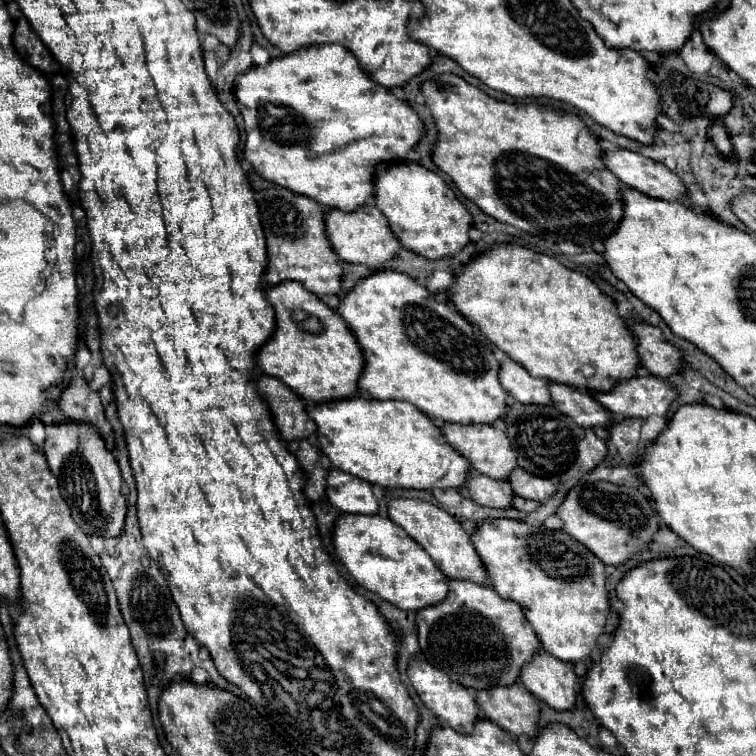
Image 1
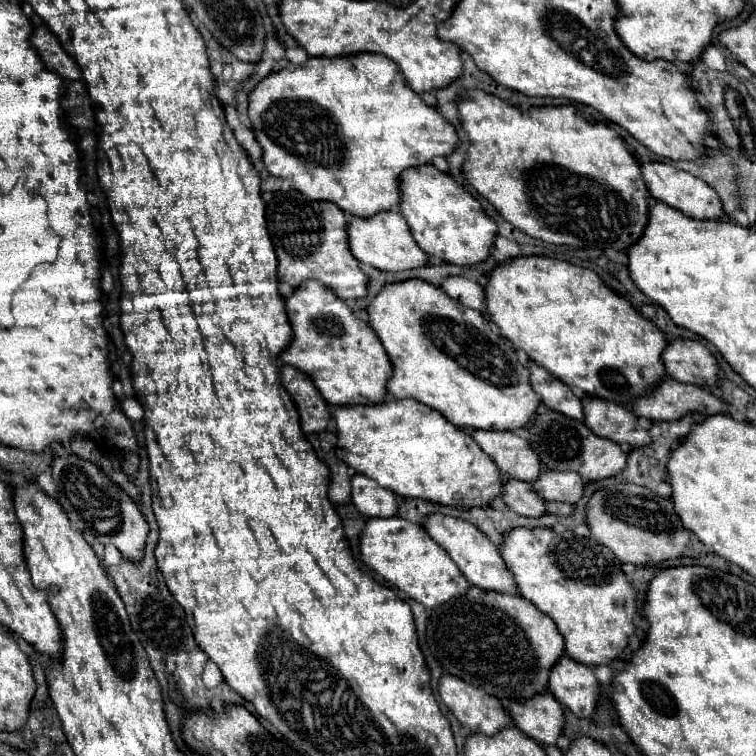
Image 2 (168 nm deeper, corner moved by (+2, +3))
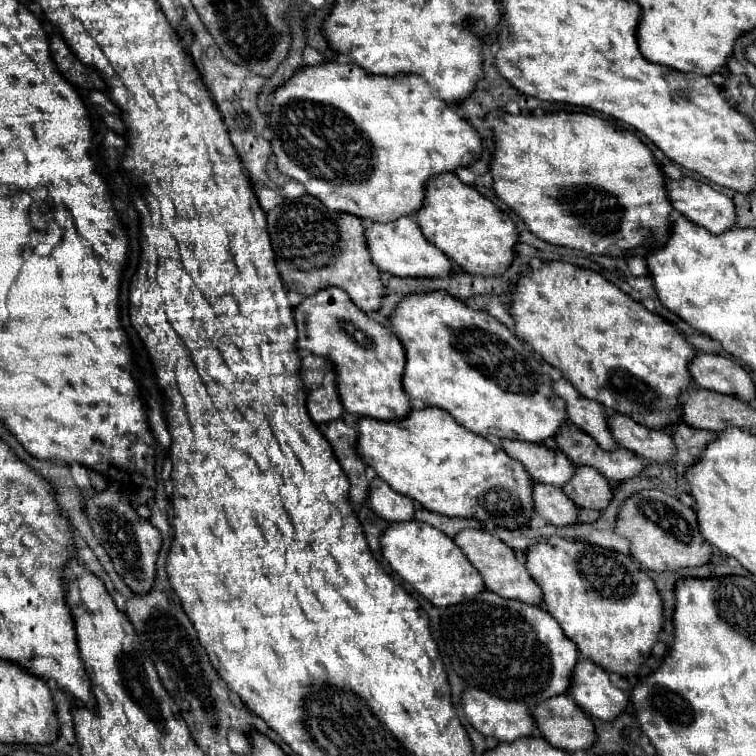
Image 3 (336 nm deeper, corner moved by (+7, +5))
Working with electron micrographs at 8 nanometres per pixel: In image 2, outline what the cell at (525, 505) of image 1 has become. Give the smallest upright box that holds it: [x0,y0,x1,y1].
[546,502,574,516]

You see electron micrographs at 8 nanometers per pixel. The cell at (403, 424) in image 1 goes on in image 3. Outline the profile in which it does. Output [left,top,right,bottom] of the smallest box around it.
[357,409,535,531]

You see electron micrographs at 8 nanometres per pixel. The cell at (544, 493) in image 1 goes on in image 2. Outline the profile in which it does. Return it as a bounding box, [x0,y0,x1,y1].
[534,471,584,505]

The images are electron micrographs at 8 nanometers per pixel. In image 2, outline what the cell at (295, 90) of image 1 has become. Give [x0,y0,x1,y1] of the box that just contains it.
[248,53,458,217]

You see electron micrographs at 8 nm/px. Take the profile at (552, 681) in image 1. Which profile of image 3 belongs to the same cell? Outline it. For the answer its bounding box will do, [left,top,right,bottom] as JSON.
[569,659,629,721]

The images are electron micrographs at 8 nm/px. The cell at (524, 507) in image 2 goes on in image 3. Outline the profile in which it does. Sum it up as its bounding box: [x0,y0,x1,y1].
[535,483,579,525]

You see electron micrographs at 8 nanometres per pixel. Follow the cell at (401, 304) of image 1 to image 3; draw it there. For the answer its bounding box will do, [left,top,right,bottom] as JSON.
[391,291,569,443]

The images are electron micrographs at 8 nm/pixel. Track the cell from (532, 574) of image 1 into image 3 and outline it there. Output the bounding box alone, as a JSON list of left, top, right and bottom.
[525,537,665,677]

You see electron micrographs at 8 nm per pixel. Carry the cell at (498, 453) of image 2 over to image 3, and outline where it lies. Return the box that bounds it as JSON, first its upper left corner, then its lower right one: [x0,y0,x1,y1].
[503,441,575,487]

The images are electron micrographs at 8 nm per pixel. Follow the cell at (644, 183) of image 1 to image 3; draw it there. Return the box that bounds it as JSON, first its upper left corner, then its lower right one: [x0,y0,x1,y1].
[665,177,737,235]

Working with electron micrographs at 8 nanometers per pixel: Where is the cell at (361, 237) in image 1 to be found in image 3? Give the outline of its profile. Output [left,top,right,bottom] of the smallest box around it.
[367,217,453,277]

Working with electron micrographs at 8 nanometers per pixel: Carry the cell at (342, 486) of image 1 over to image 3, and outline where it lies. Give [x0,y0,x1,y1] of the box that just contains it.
[369,477,415,523]

